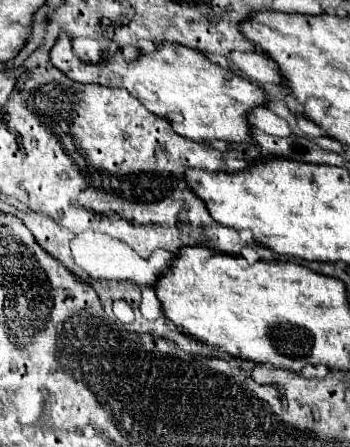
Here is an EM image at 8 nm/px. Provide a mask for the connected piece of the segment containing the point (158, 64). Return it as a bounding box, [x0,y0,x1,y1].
[50,33,266,145]

